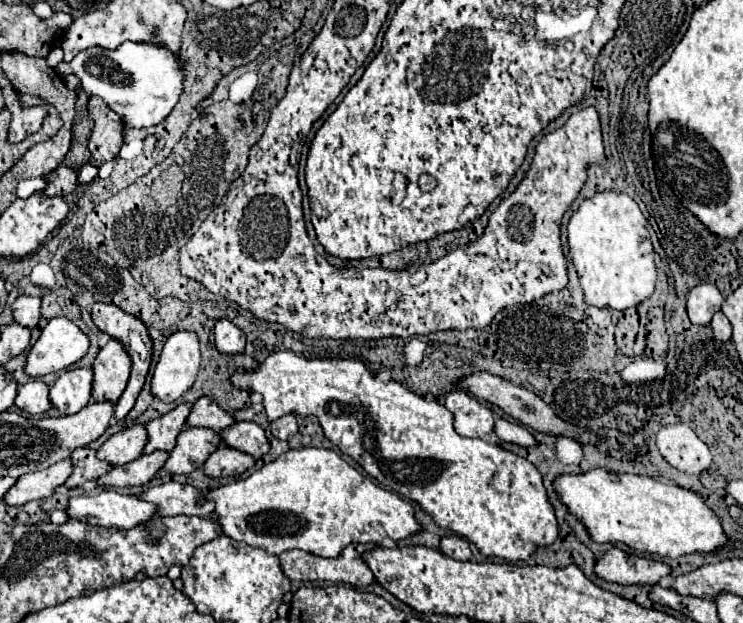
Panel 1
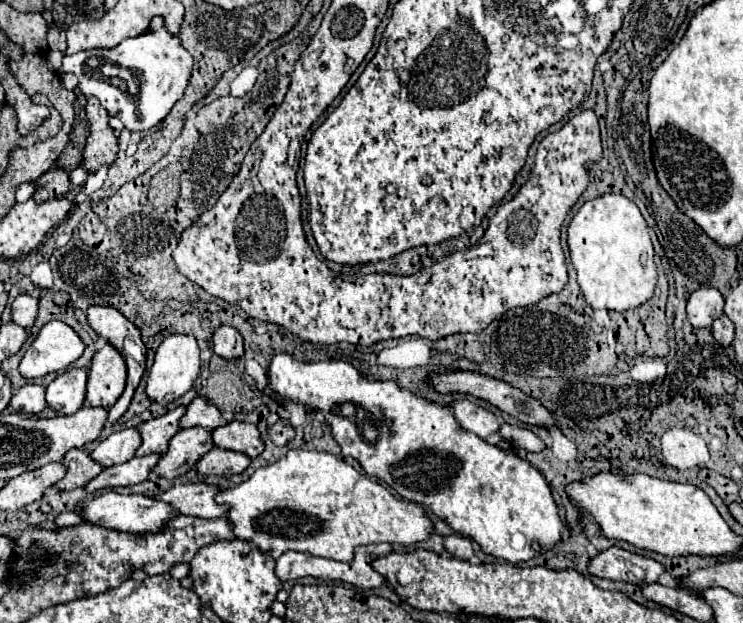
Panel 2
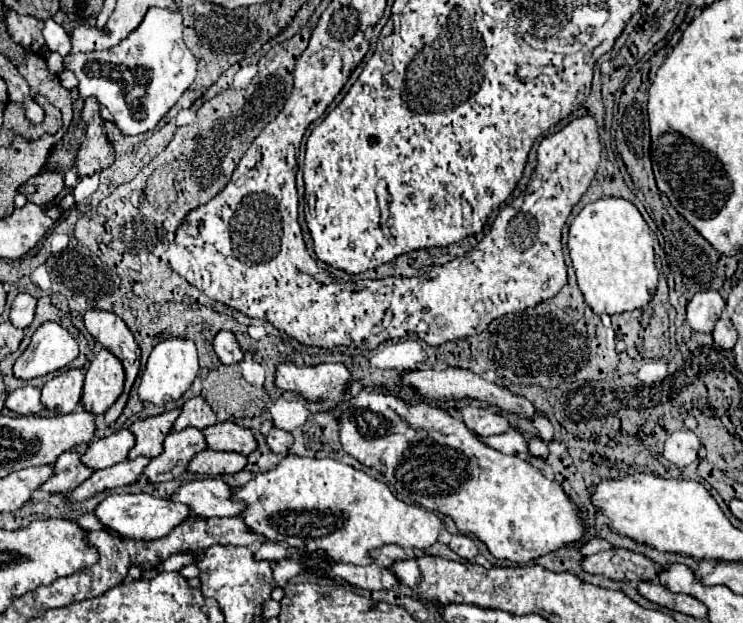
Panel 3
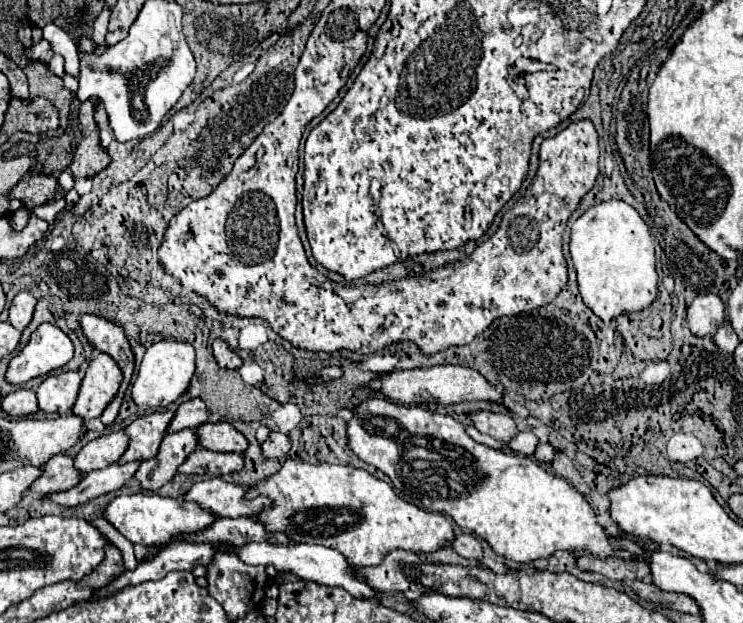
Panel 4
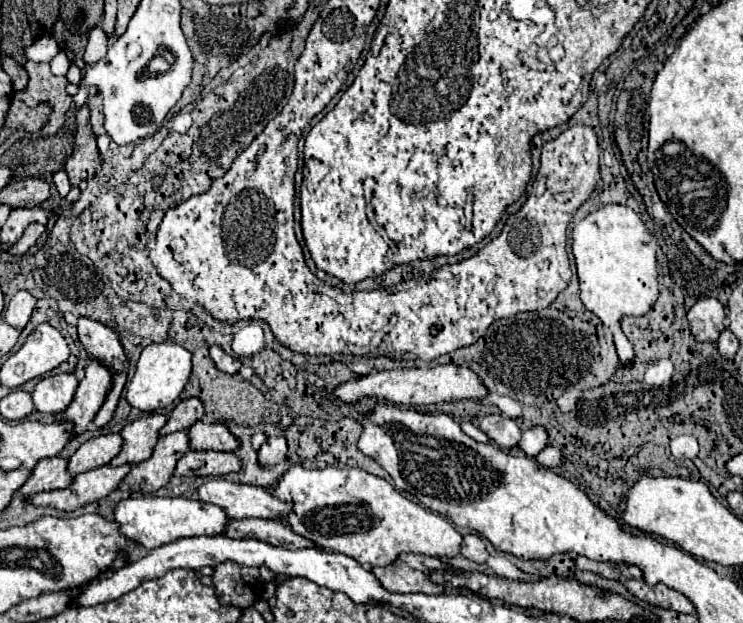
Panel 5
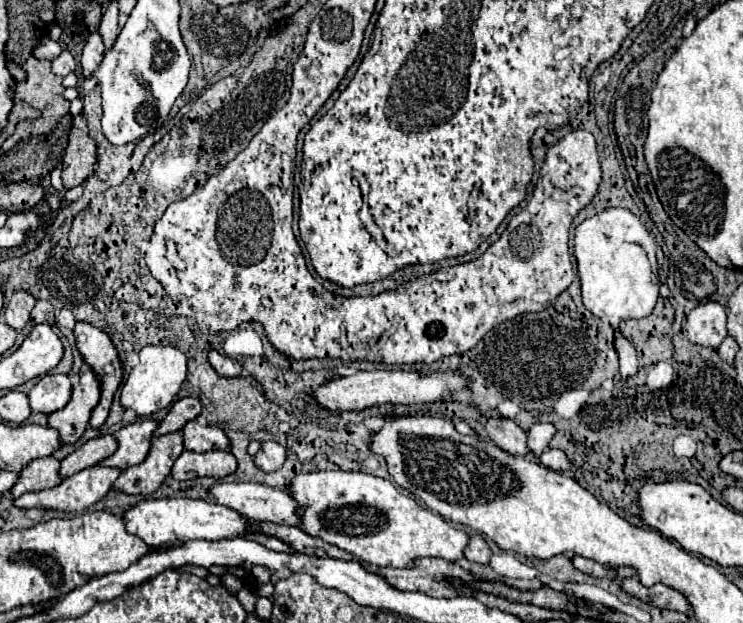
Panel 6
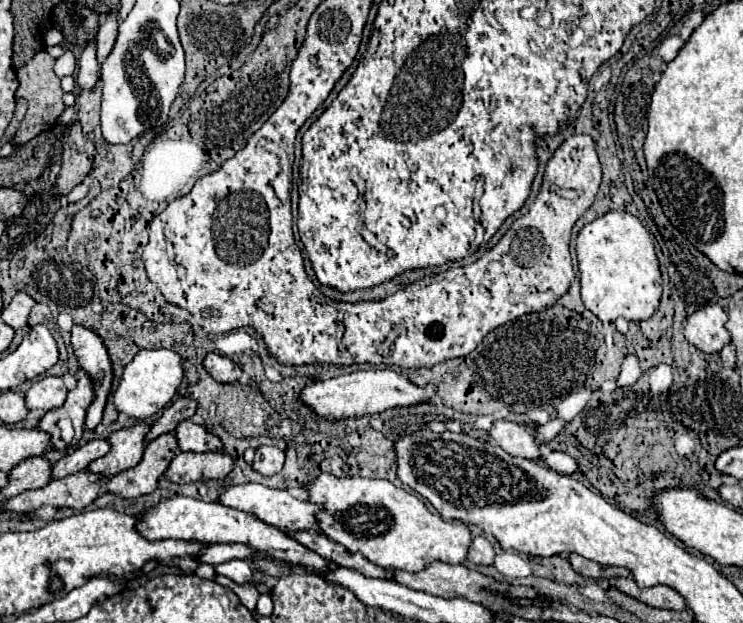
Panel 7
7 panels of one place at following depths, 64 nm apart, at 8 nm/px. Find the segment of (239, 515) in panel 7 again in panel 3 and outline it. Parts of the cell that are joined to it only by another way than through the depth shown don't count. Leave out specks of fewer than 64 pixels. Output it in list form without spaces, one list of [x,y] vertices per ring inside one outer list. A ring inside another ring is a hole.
[[[112,494],[98,504],[94,514],[102,520],[104,526],[116,530],[120,536],[140,542],[164,538],[172,528],[176,528],[176,524],[192,518],[192,510],[186,504],[172,502],[168,498],[156,498],[150,494]]]

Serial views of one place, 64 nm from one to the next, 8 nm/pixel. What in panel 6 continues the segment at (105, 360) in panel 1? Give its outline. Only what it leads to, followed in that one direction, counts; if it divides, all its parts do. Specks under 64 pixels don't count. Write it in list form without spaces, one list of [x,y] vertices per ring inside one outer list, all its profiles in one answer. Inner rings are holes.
[[[86,368],[80,374],[78,386],[74,386],[72,390],[70,402],[62,410],[48,414],[48,426],[58,430],[60,444],[74,444],[84,434],[90,420],[90,412],[98,404],[98,400],[100,400],[100,380],[90,368]]]

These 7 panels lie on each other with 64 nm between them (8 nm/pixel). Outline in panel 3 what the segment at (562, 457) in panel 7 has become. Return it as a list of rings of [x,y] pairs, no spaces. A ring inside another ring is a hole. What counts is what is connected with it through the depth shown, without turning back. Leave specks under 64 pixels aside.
[[[528,436],[528,438],[530,438],[530,454],[532,454],[532,456],[536,456],[536,458],[546,458],[546,456],[550,454],[546,442],[538,440],[536,436]]]

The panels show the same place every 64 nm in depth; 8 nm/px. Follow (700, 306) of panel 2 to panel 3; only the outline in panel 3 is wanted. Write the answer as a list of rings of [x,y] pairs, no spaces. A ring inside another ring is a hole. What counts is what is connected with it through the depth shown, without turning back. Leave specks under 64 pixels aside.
[[[706,290],[694,294],[688,302],[688,324],[696,332],[712,332],[716,320],[720,318],[726,302],[716,290]]]

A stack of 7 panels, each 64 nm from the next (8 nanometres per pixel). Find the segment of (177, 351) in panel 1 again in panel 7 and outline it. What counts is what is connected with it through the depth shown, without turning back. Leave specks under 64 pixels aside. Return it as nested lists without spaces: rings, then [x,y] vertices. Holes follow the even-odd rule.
[[[140,350],[132,362],[128,362],[122,370],[122,378],[118,382],[118,388],[114,392],[114,406],[118,412],[128,414],[130,418],[136,420],[144,420],[152,414],[156,414],[158,410],[162,410],[172,396],[176,394],[176,388],[180,386],[184,368],[182,368],[182,360],[176,352],[172,350]]]

